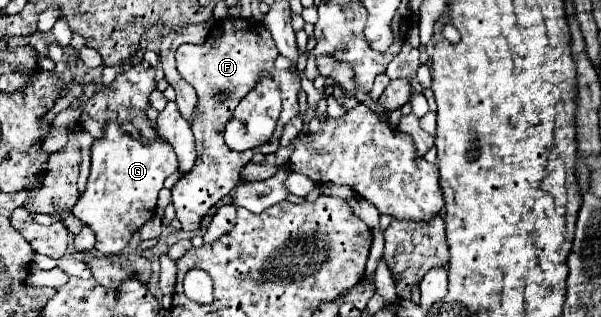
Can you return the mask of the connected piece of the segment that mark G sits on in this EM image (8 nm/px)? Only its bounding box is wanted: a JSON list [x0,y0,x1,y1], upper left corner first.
[72,121,178,255]

